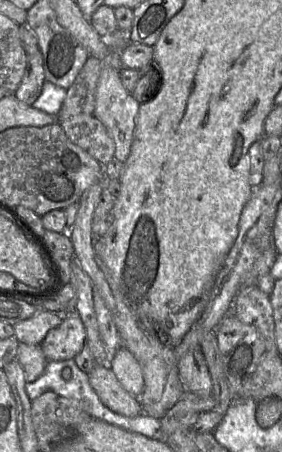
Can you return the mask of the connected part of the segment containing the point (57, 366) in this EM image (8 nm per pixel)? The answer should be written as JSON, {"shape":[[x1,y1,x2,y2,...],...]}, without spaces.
{"shape":[[74,358,61,361,50,361,42,375,33,382,27,382,26,393,28,397,33,401,39,395,44,392,54,392,57,389,62,389,66,387,66,380,63,378,63,370,65,368,76,369,79,373,83,372,75,363]]}

